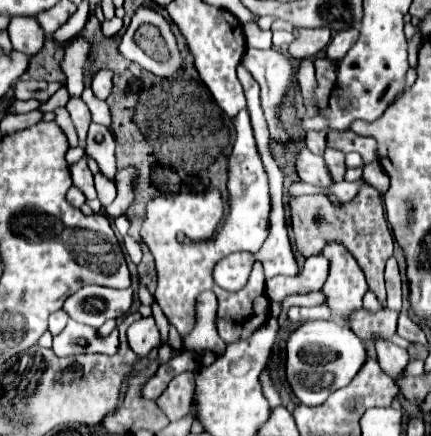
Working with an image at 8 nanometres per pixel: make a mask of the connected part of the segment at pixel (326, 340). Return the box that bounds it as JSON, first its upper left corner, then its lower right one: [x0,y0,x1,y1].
[284,320,366,406]

